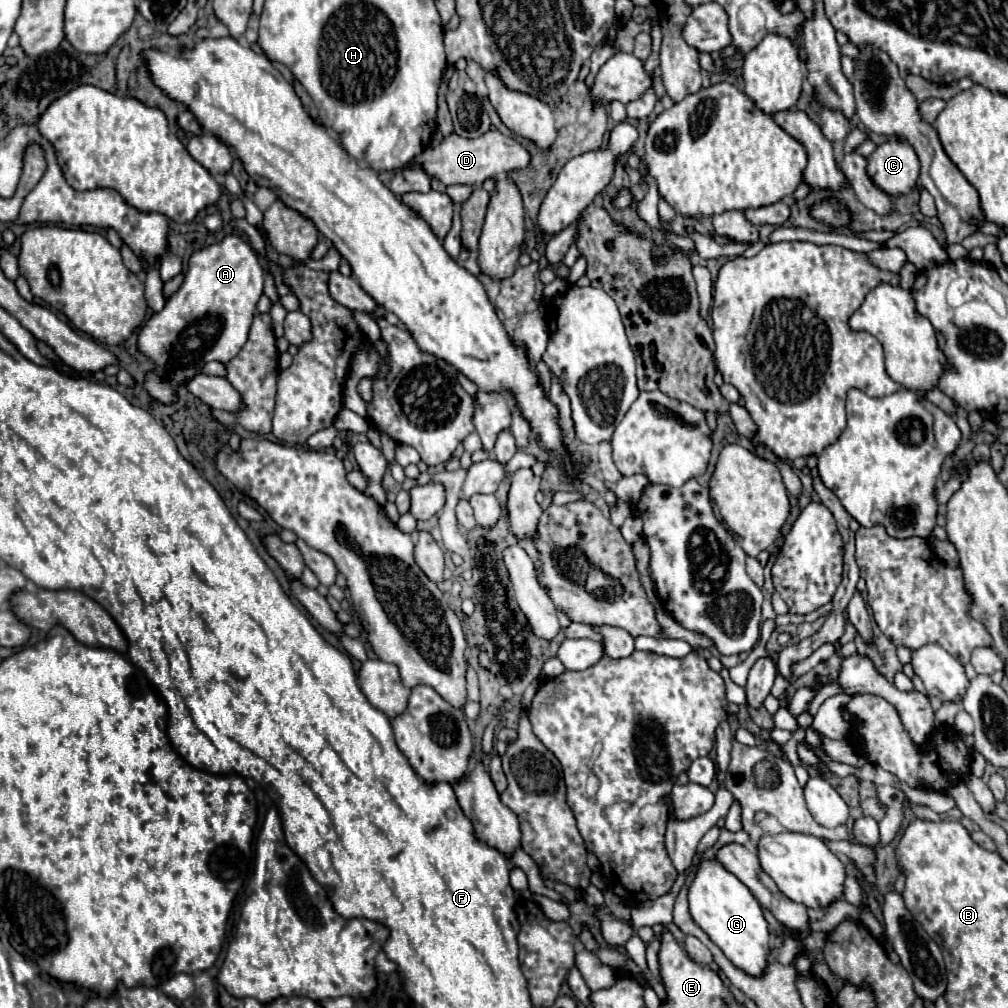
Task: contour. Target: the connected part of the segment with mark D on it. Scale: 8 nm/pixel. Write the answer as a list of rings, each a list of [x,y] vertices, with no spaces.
[[[488,130],[486,134],[474,140],[466,140],[456,134],[450,134],[448,138],[442,140],[440,146],[426,148],[412,162],[418,162],[430,176],[442,180],[446,186],[450,184],[480,186],[488,178],[498,178],[512,170],[524,170],[524,166],[528,166],[528,158],[530,152],[520,142],[516,142],[510,136],[504,136],[498,130]]]

